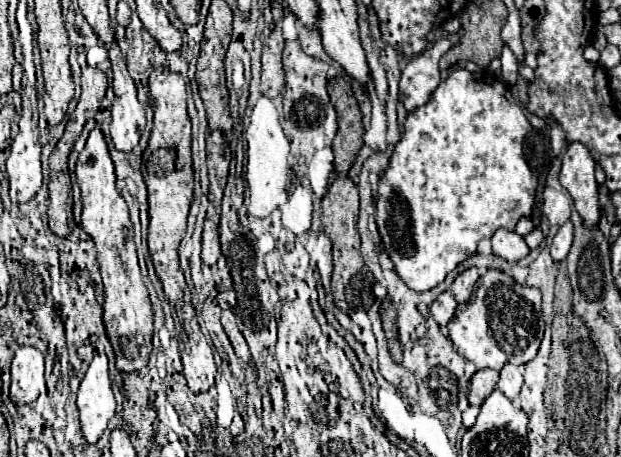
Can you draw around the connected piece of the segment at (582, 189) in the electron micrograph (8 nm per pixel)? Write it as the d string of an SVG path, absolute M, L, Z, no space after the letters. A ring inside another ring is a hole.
M573 142L567 146L559 182L575 200L575 210L585 218L585 226L599 226L603 208L595 182L595 160L583 144Z

